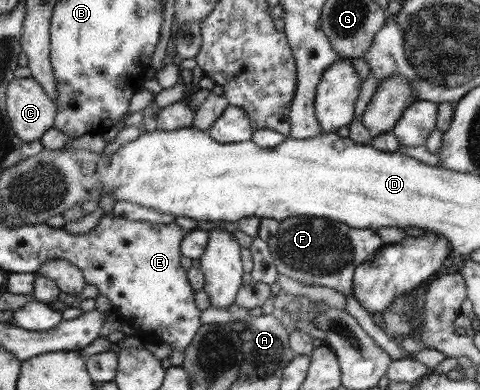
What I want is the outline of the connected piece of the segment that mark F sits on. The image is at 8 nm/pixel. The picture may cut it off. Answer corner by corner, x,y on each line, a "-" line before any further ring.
295,216
281,220
277,231
266,241
266,244
277,273
289,279
309,283
309,285
321,285
321,287
335,289
341,295
353,294
354,269
366,259
373,257
384,245
375,230
371,228
352,228
333,219
309,218
308,216

